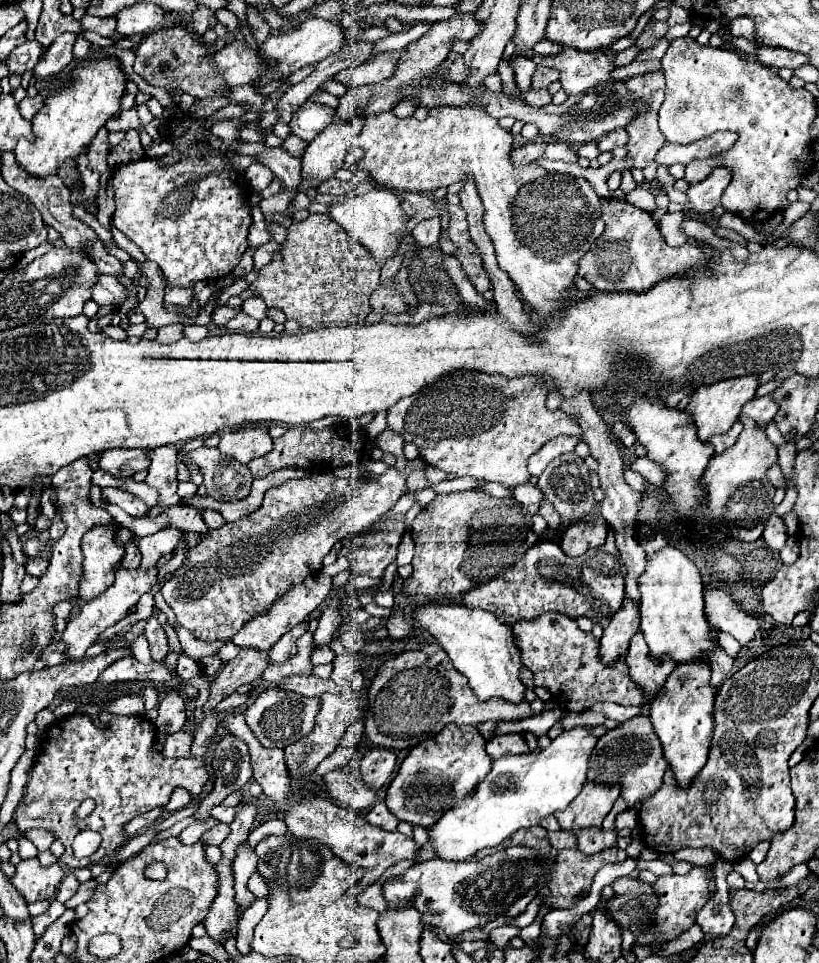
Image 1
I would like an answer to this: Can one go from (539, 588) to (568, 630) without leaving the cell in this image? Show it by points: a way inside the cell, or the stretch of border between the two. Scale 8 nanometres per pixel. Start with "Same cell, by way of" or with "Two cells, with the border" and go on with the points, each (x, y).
Two cells, with the border (510, 625), (520, 621), (536, 620), (540, 615), (547, 612), (556, 612), (575, 619)

